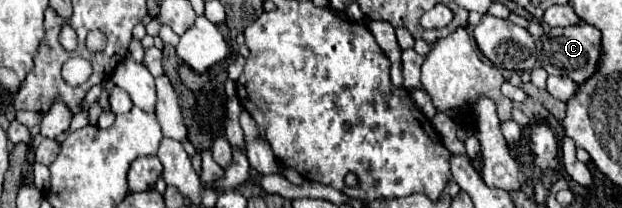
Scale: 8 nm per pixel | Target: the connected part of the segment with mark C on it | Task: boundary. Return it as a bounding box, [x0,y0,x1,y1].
[540,23,600,83]

